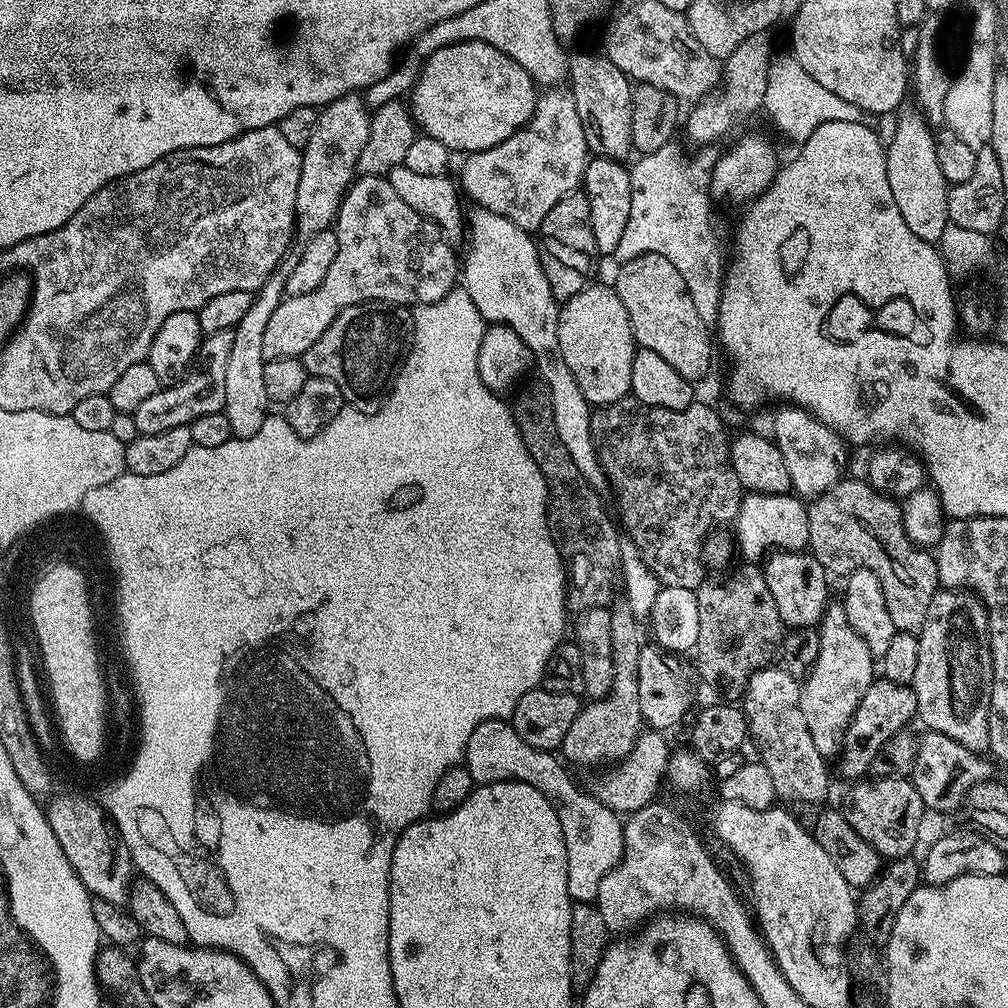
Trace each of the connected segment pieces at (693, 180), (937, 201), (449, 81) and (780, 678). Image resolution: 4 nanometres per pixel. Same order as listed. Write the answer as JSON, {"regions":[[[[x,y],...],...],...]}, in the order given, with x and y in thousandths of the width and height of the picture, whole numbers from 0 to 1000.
{"regions":[[[[672,140],[662,142],[653,149],[638,152],[629,165],[624,166],[626,173],[625,215],[621,220],[620,231],[613,240],[613,248],[609,251],[614,261],[636,254],[637,251],[656,252],[673,267],[673,272],[681,279],[685,296],[688,297],[691,311],[695,313],[698,321],[709,322],[715,302],[715,284],[717,282],[718,256],[714,254],[714,242],[706,222],[705,175],[706,165],[710,160],[709,152],[698,149],[691,158],[683,159]]],[[[896,108],[890,114],[887,133],[880,140],[878,151],[879,171],[892,211],[911,236],[930,241],[942,219],[940,216],[940,188],[935,169],[932,168],[928,132],[910,108]]],[[[471,40],[442,46],[420,61],[417,75],[407,92],[407,106],[414,128],[420,134],[435,137],[435,141],[449,152],[467,153],[486,149],[486,145],[494,145],[494,141],[502,141],[512,128],[522,125],[530,113],[533,98],[534,84],[514,62],[510,62],[510,58],[482,42]]],[[[763,661],[752,665],[743,674],[738,682],[736,691],[736,705],[742,713],[742,729],[745,737],[750,737],[754,745],[753,757],[759,758],[764,764],[764,773],[768,775],[768,784],[775,795],[795,794],[798,798],[810,798],[821,790],[821,762],[819,752],[812,748],[807,734],[804,732],[804,723],[800,721],[800,712],[796,712],[794,699],[795,676],[785,671],[778,662]]]]}

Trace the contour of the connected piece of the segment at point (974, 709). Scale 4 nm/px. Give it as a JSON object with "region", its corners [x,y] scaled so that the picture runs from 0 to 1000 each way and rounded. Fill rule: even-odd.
{"region":[[[931,585],[927,589],[927,593],[923,597],[923,605],[919,605],[919,617],[915,621],[915,625],[911,629],[911,662],[907,664],[907,673],[903,680],[909,689],[909,709],[912,717],[917,717],[916,721],[923,726],[930,726],[931,728],[938,728],[938,732],[946,732],[946,736],[954,736],[954,740],[958,740],[958,744],[963,746],[970,746],[973,748],[980,746],[980,705],[982,704],[982,688],[984,688],[984,650],[980,644],[980,606],[976,604],[975,597],[972,596],[972,592],[963,585]]]}

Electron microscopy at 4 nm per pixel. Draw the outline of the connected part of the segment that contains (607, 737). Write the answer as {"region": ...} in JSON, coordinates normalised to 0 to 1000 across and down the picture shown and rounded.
{"region":[[[619,593],[612,594],[606,600],[605,606],[607,608],[605,635],[609,641],[607,684],[596,694],[587,694],[576,701],[573,712],[569,712],[565,725],[562,727],[562,732],[555,740],[559,753],[564,759],[572,758],[575,762],[599,764],[614,758],[629,744],[640,721],[637,700],[633,700],[633,649],[637,642],[636,616],[627,608],[627,603]]]}

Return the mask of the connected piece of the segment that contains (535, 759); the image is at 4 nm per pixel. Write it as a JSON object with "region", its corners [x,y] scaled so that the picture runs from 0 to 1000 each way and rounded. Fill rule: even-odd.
{"region":[[[481,714],[472,721],[472,726],[466,728],[462,761],[470,776],[520,774],[550,800],[554,815],[558,819],[558,831],[562,835],[563,885],[568,894],[590,894],[593,877],[602,865],[608,865],[615,858],[615,853],[619,850],[619,818],[613,807],[591,793],[586,785],[578,786],[567,775],[566,768],[563,766],[564,763],[555,749],[537,742],[527,742],[518,736],[506,716]]]}

